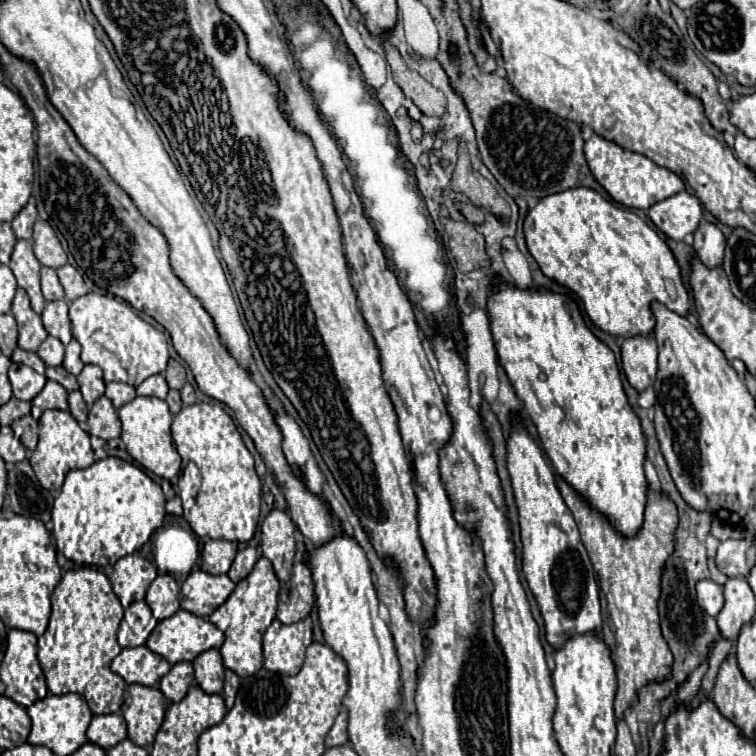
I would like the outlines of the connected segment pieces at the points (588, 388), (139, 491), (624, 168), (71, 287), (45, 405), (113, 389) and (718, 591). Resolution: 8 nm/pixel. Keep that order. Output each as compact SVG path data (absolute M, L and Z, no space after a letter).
M501 283L499 291L489 299L487 311L499 363L507 371L509 381L513 381L515 393L523 401L527 415L533 419L539 431L541 447L551 459L555 473L569 483L591 509L605 515L619 535L637 535L643 527L649 491L643 469L647 457L647 437L643 435L641 421L623 391L613 351L587 329L579 307L567 295L551 293L547 289L521 291L519 287Z
M105 457L95 461L87 469L75 469L67 473L63 489L53 505L53 537L57 549L75 563L107 567L115 565L121 557L131 555L133 551L141 549L151 533L163 525L165 517L165 497L161 487L137 465L127 463L117 457Z
M595 133L589 141L585 141L585 157L587 157L593 177L609 193L609 197L631 209L649 209L657 201L671 197L671 193L679 193L685 189L681 177L675 175L673 171L659 167L653 161L649 161L647 157L627 151L627 149L619 147L617 143L607 141Z
M63 265L57 269L57 275L59 275L59 281L65 289L65 299L67 301L75 301L77 297L85 295L89 289L83 281L83 275L81 271L77 271L73 265Z
M47 381L43 391L31 401L31 415L36 420L47 409L69 409L69 405L67 405L67 391L55 381Z
M107 383L105 397L119 409L121 405L133 401L137 395L135 395L135 387L133 385L127 385L127 383Z
M711 579L697 583L697 603L711 617L717 617L719 609L723 609L723 587Z

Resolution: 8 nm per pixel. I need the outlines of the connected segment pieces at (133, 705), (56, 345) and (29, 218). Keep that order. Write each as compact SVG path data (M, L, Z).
M129 685L121 705L123 717L129 727L129 739L135 745L151 747L163 723L169 699L157 687Z
M47 337L47 339L41 343L37 355L45 361L47 367L57 367L57 365L63 363L63 351L65 351L65 347L63 347L63 343L61 343L59 339Z
M29 201L19 213L17 217L13 219L11 227L15 231L15 237L17 239L31 239L31 229L33 229L33 223L37 219L37 209L35 209L35 203Z

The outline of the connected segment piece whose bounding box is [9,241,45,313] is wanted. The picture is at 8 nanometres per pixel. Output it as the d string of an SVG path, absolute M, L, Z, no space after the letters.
M17 241L15 249L11 253L9 269L17 277L17 285L27 291L27 295L31 299L33 311L35 313L43 313L45 299L43 299L41 287L39 287L39 269L41 269L41 263L37 261L37 257L31 251L31 241Z

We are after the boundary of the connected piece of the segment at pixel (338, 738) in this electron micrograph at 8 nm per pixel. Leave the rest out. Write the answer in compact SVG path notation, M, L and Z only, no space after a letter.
M343 709L337 715L335 725L331 727L331 731L325 737L325 747L331 749L331 747L337 747L337 745L345 745L347 741L349 741L349 735L347 735L347 709Z

